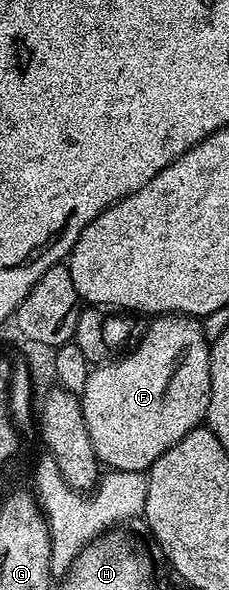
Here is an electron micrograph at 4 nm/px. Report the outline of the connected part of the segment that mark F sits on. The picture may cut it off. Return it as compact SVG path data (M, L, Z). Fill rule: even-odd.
M178 314L158 315L150 322L135 350L130 349L90 369L87 384L79 395L92 447L98 461L108 469L146 471L167 448L173 447L187 432L196 429L208 415L211 346L200 328L202 325L188 315Z

